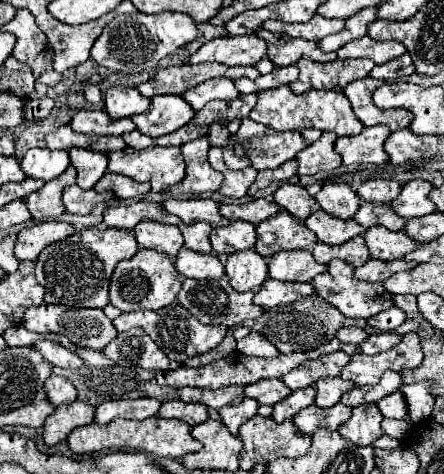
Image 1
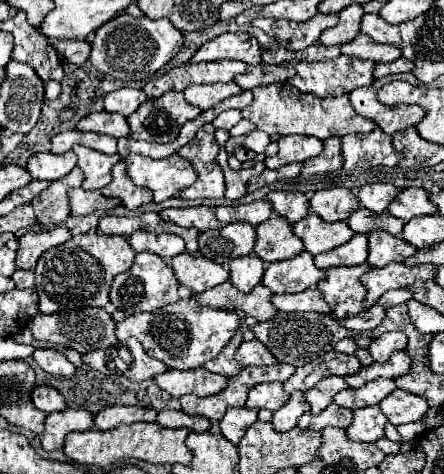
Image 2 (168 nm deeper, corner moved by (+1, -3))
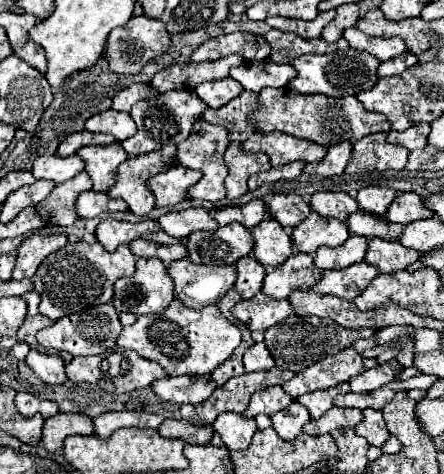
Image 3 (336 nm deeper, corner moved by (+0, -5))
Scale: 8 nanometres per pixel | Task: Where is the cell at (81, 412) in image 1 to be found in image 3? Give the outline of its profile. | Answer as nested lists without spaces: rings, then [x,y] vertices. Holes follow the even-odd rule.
[[[57,414],[45,420],[45,428],[43,428],[43,438],[41,438],[41,446],[47,452],[55,452],[63,448],[63,440],[71,434],[81,434],[81,436],[89,436],[93,434],[93,420],[85,414]]]

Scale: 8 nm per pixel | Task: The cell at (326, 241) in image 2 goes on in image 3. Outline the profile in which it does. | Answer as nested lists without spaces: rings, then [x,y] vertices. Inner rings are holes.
[[[311,212],[291,232],[295,250],[305,254],[313,254],[319,246],[341,246],[347,238],[349,230],[345,222],[339,222],[335,218],[323,218],[317,212]]]

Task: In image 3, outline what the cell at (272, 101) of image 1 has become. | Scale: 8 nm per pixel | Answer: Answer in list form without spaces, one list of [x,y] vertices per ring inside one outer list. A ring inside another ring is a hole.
[[[263,88],[259,92],[259,112],[255,112],[255,120],[251,122],[257,126],[259,132],[281,130],[291,136],[321,144],[325,148],[335,146],[343,140],[359,140],[367,134],[391,130],[391,124],[383,114],[367,112],[355,96],[331,98],[325,94],[299,94],[291,88]]]

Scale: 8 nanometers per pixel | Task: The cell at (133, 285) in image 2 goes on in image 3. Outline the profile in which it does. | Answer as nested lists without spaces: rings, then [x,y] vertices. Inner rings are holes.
[[[139,258],[135,274],[115,282],[113,304],[117,312],[153,314],[163,312],[173,298],[173,284],[165,264],[157,258]]]

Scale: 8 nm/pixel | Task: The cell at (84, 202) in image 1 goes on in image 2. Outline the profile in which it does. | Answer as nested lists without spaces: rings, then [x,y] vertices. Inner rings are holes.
[[[72,188],[68,198],[70,198],[70,206],[72,206],[74,216],[88,216],[88,214],[92,214],[96,210],[108,210],[108,208],[116,206],[114,198],[104,198],[96,190]]]

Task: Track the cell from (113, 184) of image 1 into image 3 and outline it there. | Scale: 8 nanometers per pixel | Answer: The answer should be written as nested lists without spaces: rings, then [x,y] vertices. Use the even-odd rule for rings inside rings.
[[[167,144],[151,154],[127,158],[117,172],[117,182],[107,192],[111,198],[123,198],[135,216],[147,216],[155,208],[155,196],[147,188],[147,180],[167,168],[177,166],[177,146]]]

